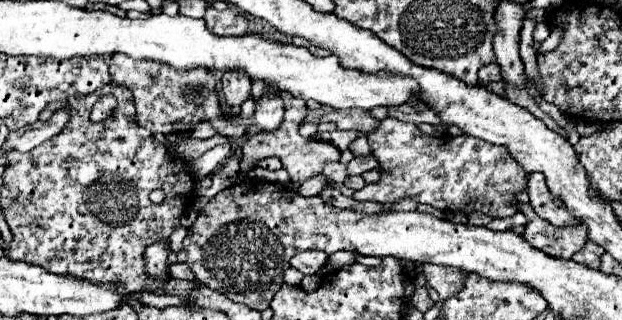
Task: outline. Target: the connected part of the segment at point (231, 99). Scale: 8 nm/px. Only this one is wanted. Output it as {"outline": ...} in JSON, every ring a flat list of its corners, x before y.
{"outline":[[225,72,221,92,227,106,241,106,251,96,251,78,245,72]]}

